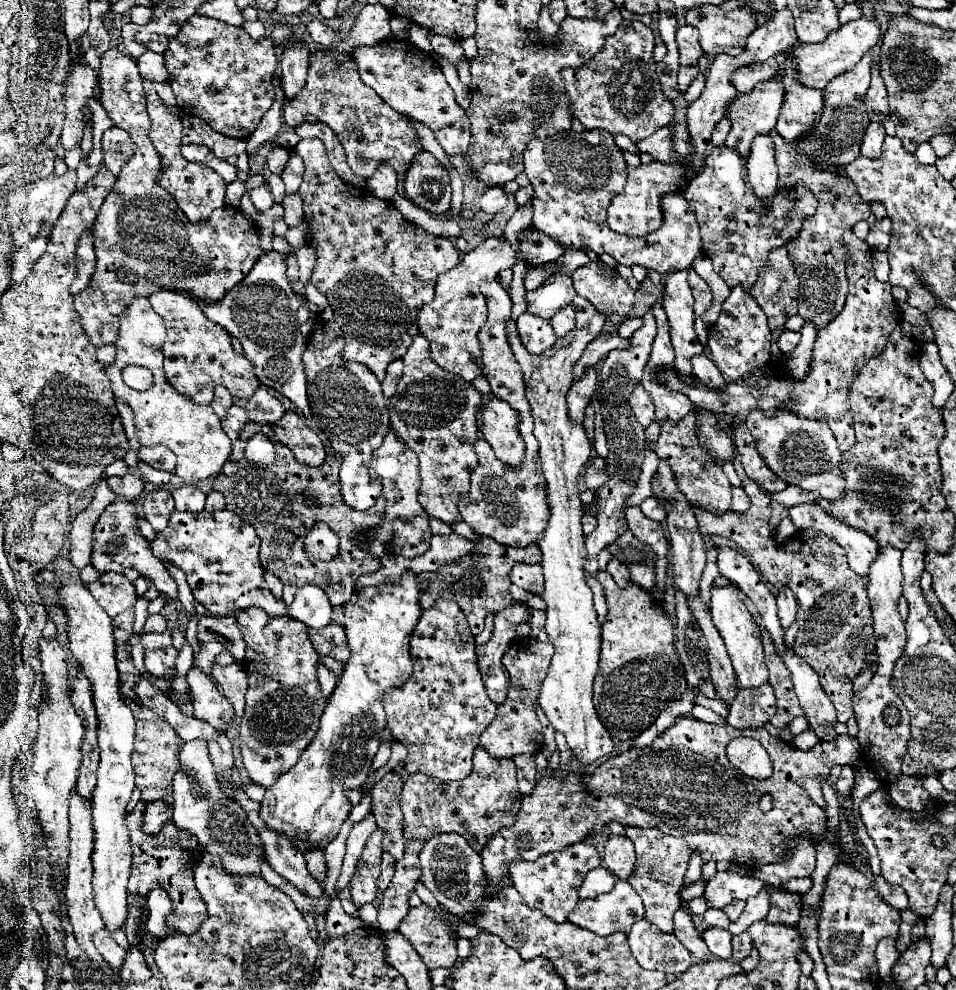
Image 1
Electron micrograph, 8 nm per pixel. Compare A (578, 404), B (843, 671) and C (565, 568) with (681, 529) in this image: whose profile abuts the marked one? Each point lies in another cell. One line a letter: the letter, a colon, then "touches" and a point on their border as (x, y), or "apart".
A: apart
B: touches (697, 521)
C: apart

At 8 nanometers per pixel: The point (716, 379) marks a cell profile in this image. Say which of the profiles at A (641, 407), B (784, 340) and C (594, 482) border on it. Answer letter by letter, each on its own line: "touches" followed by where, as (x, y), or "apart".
A: apart
B: apart
C: apart

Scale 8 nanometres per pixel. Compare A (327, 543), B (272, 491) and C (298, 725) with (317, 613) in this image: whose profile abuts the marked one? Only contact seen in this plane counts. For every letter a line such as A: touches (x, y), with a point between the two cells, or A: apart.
A: apart
B: touches (323, 589)
C: touches (299, 621)

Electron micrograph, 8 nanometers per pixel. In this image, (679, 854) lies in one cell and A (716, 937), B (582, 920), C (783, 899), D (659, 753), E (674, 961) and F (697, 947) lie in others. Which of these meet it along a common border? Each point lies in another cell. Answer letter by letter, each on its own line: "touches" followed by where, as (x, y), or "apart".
A: apart
B: touches (639, 897)
C: apart
D: touches (663, 832)
E: touches (657, 927)
F: touches (673, 919)

